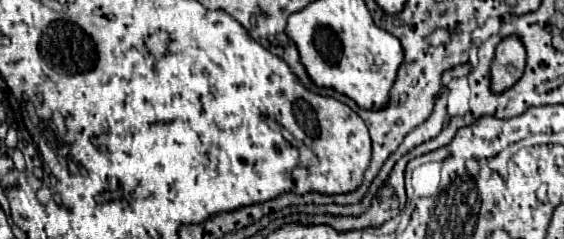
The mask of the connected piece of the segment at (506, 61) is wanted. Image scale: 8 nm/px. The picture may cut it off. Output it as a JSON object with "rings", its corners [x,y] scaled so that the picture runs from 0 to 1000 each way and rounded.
{"rings":[[[894,155],[879,197],[879,238],[872,255],[872,381],[887,389],[908,364],[929,305],[933,280],[933,197],[915,155]]]}

